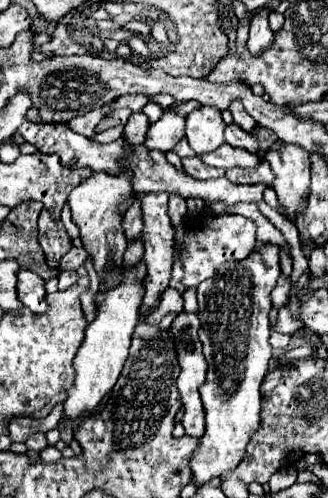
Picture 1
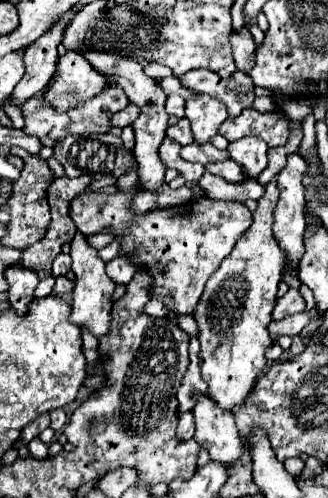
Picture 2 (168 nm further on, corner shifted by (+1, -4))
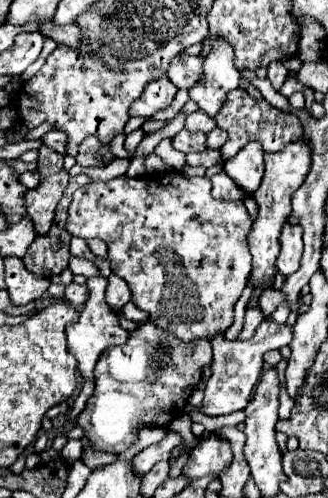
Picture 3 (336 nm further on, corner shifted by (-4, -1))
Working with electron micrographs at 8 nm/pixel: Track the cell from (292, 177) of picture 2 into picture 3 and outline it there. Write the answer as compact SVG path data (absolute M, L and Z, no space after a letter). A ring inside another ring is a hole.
M285 223L281 231L281 253L275 261L277 273L291 275L297 271L303 251L303 239L301 239L301 225L289 225Z

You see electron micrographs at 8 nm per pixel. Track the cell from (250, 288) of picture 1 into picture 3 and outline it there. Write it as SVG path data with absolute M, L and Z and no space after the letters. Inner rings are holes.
M297 141L297 143L289 143L285 145L281 151L277 153L267 153L265 155L265 175L263 175L263 183L261 187L255 191L253 199L259 207L259 215L253 223L253 229L249 233L249 249L253 255L253 271L251 271L251 281L257 287L259 283L273 283L273 275L277 271L273 271L273 263L279 255L279 235L281 229L285 225L285 221L291 215L291 195L303 185L307 173L311 167L311 149L307 143Z

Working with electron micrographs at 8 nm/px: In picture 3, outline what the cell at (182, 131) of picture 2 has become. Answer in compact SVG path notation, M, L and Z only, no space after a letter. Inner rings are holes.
M197 111L197 113L187 115L187 123L185 123L185 127L189 131L203 131L203 133L213 131L215 125L217 125L215 119L209 117L209 115L205 115L205 111Z

